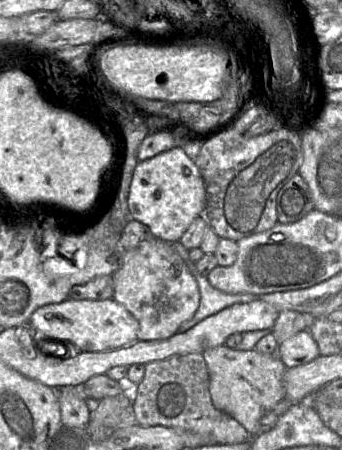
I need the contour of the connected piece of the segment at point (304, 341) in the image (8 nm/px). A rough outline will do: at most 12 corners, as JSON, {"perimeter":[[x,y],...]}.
{"perimeter":[[305,329],[278,345],[276,356],[286,368],[320,356]]}

